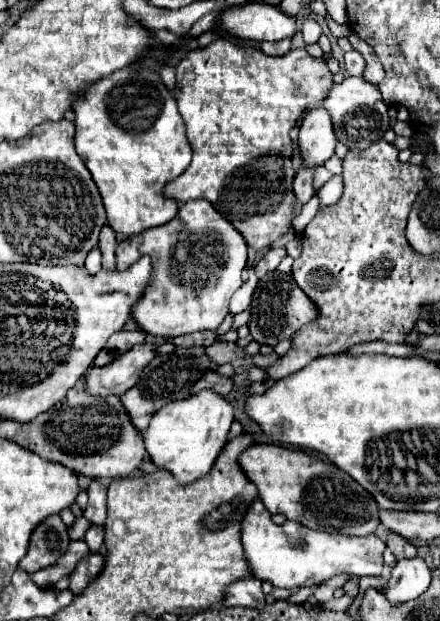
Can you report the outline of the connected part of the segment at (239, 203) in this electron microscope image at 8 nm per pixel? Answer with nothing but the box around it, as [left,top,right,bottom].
[166,38,332,252]

